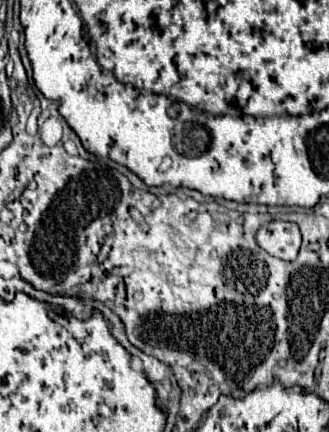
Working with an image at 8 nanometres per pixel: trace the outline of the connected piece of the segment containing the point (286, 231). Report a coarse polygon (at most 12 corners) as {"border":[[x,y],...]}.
{"border":[[271,221],[259,229],[257,243],[283,261],[301,247],[297,223]]}

